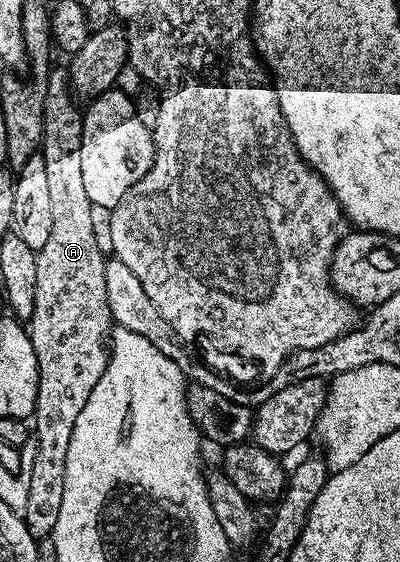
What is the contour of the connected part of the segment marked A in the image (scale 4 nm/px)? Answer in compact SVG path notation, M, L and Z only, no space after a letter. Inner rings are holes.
M51 68L46 82L46 98L42 101L40 155L48 170L52 231L48 243L37 250L36 303L28 322L38 364L38 391L32 414L32 437L35 442L38 440L38 454L28 465L28 504L20 515L35 539L54 535L64 500L68 443L72 443L72 431L76 419L80 419L82 405L88 395L92 395L92 387L100 383L110 361L108 346L115 328L108 305L107 258L102 257L98 237L94 234L96 209L84 188L80 163L84 113L80 105L78 109L77 103L68 88L67 70ZM50 401L62 409L50 409Z

